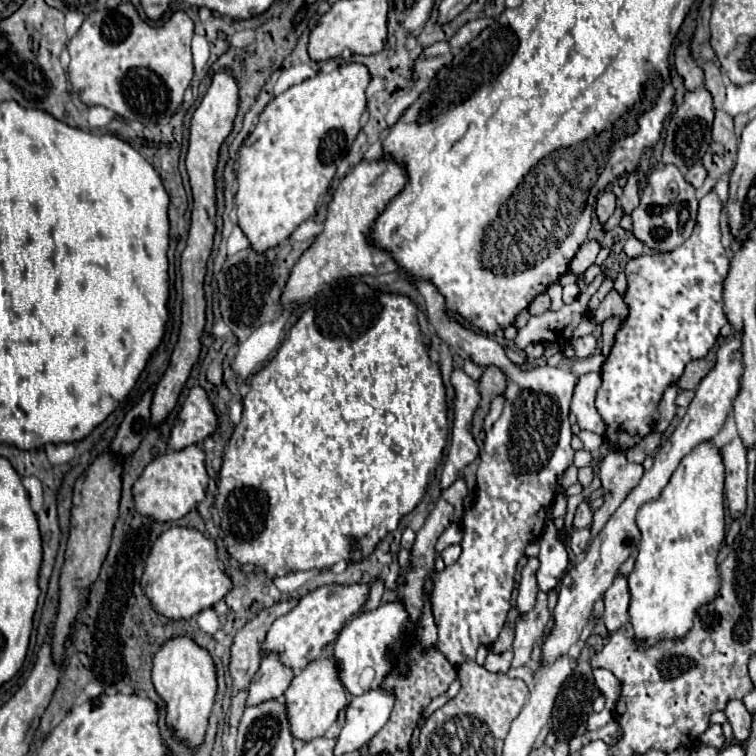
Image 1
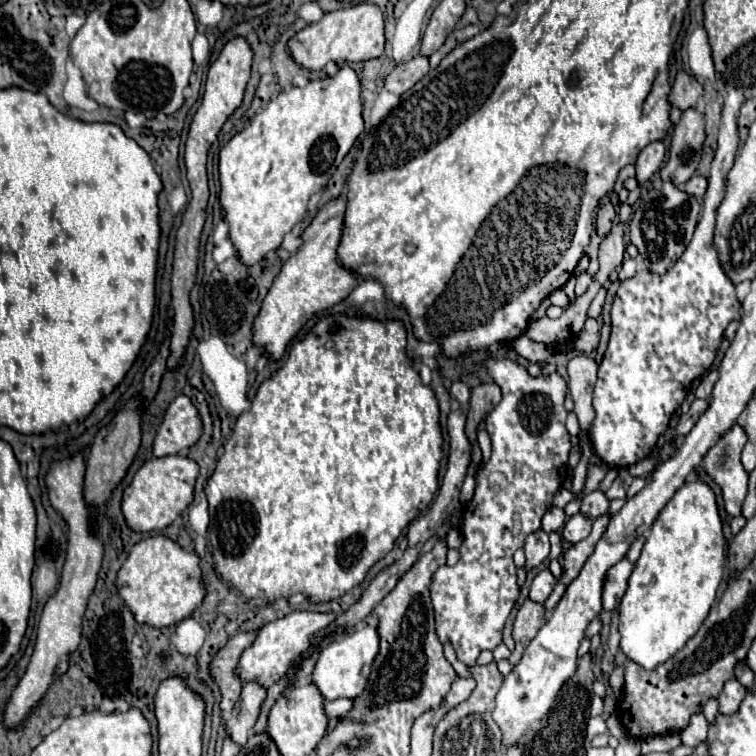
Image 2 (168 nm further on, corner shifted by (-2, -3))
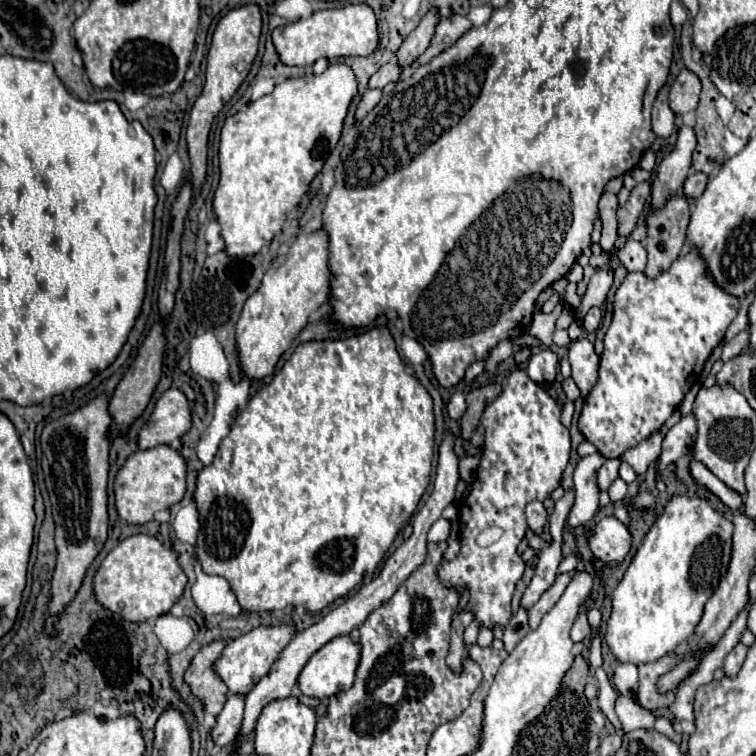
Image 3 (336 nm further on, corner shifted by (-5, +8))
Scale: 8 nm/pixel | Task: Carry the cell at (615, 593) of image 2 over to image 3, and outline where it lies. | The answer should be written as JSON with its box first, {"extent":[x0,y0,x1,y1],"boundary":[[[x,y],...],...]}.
{"extent":[588,517,632,569],"boundary":[[[616,517],[600,519],[588,537],[594,559],[602,561],[606,569],[614,569],[624,563],[624,557],[632,549],[632,535],[628,527]]]}

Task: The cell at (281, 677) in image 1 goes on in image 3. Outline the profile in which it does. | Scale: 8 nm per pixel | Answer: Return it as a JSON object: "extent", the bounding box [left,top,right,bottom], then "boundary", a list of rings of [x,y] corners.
{"extent":[212,695,244,747],"boundary":[[[240,695],[230,697],[216,719],[216,727],[212,729],[214,743],[224,747],[230,741],[234,741],[236,733],[240,731],[242,719],[244,719],[244,697],[240,697]]]}

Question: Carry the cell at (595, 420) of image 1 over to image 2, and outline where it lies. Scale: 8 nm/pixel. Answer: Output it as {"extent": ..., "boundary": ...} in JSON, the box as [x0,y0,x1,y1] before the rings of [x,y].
{"extent":[567,354,597,430],"boundary":[[[579,354],[569,360],[567,374],[569,374],[567,386],[575,402],[573,412],[579,418],[581,430],[587,430],[595,418],[591,400],[593,400],[593,386],[597,382],[597,362],[585,354]]]}

